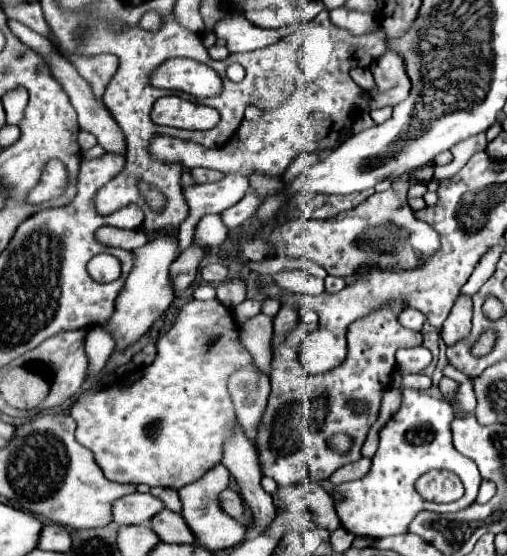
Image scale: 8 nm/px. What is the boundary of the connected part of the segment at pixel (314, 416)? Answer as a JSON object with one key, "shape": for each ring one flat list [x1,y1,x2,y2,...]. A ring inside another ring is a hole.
{"shape":[[391,299,369,315,353,321,347,327,347,357,339,367,333,367,321,375,309,375,299,363,299,347,303,337,313,329,299,321,281,343,273,345,271,359,271,389,277,389,275,413,271,419,267,409,257,425,257,453,261,473,275,479,277,485,295,485,303,479,325,481,329,475,357,459,361,459,361,445,367,437,371,421,379,411,379,397,389,387,391,373,395,369,395,351,401,347,421,345,421,333,399,325,399,313,405,309,403,299],[349,403,363,403,363,411,353,411],[337,433,351,435,353,445,347,453,339,453,329,445,329,439]]}

